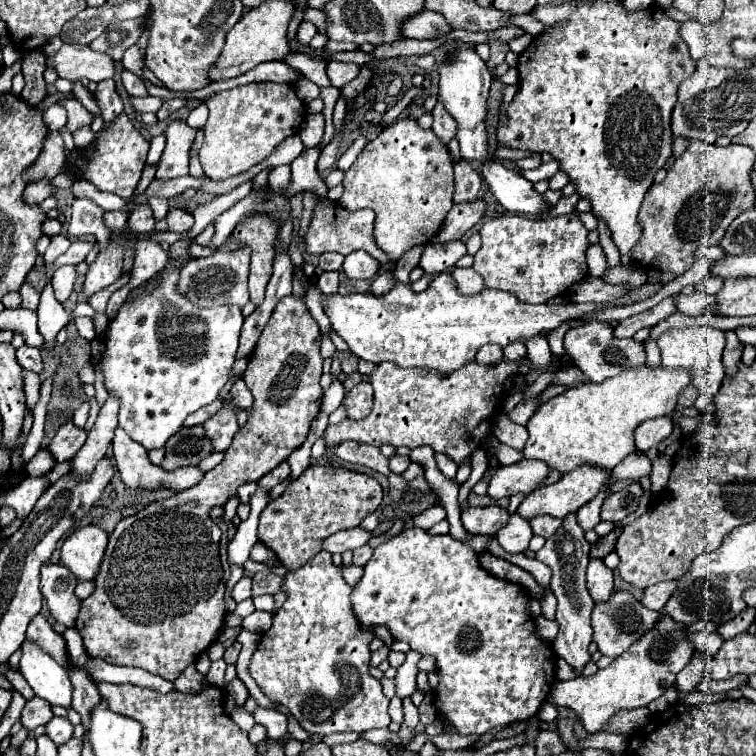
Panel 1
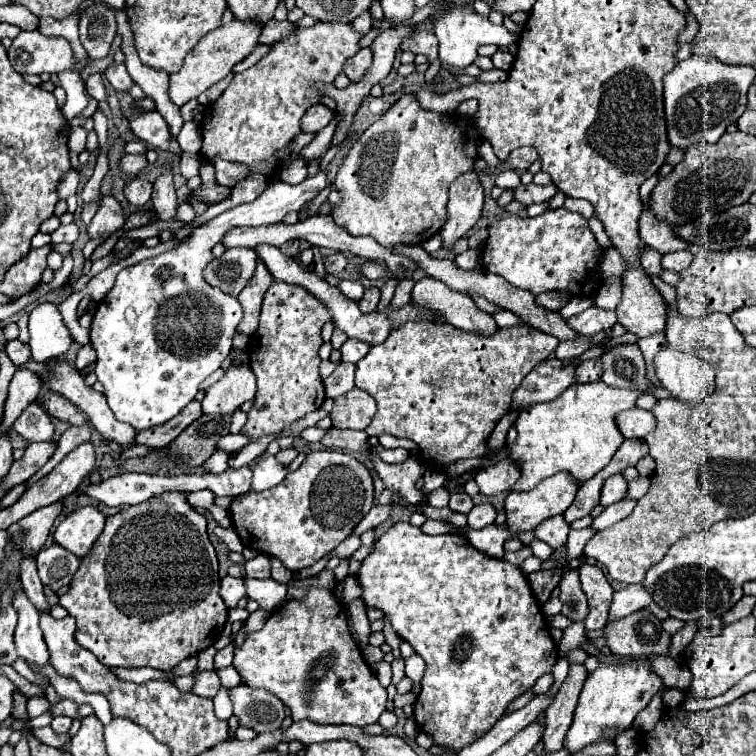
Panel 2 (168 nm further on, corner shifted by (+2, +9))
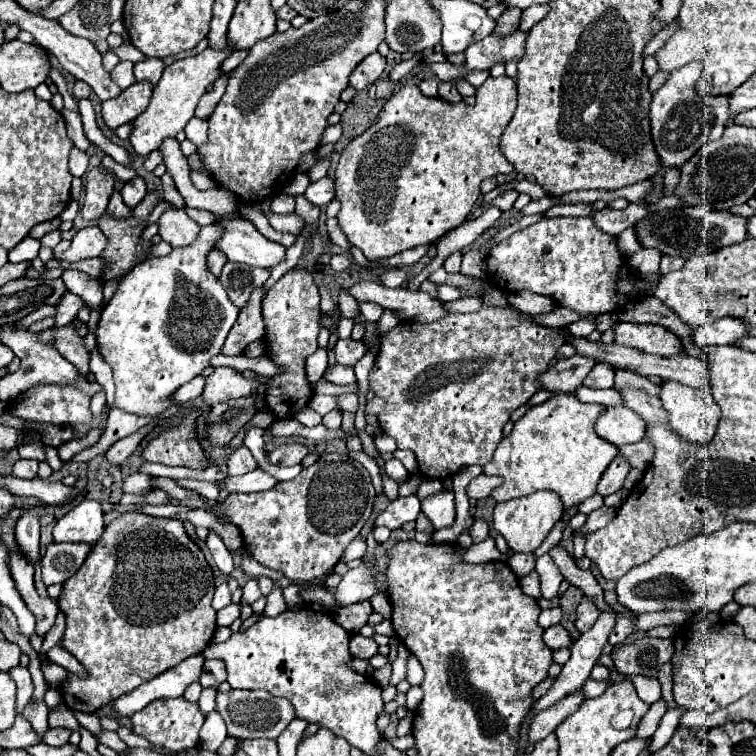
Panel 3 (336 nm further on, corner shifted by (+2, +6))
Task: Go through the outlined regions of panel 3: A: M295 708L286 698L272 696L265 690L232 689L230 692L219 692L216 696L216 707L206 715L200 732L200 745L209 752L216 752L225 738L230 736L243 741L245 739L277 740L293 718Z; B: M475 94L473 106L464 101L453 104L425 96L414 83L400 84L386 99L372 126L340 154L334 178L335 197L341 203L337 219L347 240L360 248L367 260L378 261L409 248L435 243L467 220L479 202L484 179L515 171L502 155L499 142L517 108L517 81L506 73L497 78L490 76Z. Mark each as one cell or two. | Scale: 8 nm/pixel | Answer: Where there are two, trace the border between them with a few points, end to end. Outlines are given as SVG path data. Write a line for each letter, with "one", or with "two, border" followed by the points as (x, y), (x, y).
A: two, border (215, 708), (225, 721), (228, 735)
B: one

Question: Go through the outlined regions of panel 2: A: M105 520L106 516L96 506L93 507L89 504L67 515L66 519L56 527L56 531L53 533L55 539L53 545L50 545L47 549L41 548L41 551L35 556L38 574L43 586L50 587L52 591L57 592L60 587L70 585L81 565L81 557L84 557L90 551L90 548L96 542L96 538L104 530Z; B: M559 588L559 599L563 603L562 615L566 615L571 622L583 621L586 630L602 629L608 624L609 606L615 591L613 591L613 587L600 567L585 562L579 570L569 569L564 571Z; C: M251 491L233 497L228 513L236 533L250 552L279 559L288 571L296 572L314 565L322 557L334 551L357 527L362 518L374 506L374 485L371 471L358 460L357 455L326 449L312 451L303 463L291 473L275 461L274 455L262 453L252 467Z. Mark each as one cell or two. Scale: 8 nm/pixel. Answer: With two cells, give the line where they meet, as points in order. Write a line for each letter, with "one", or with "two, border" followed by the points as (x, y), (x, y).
A: two, border (55, 542), (68, 549), (80, 558)
B: two, border (579, 570), (579, 584), (584, 593), (588, 611), (583, 620)
C: two, border (288, 472), (274, 486), (264, 490), (251, 491)

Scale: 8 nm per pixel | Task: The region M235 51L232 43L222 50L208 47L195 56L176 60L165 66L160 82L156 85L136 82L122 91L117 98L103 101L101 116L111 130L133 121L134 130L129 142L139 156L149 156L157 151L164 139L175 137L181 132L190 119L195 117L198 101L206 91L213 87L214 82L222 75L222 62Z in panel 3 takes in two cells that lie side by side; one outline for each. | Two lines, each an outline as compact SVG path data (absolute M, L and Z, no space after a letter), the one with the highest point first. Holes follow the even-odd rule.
M228 42L227 47L222 50L208 47L195 56L188 56L165 66L160 82L153 87L148 108L133 121L134 130L129 142L136 154L143 157L149 156L159 149L164 139L175 137L185 128L186 123L195 117L195 109L200 98L222 75L222 62L234 51L235 47Z
M136 82L122 91L117 98L103 101L101 116L111 130L134 121L148 108L154 85Z

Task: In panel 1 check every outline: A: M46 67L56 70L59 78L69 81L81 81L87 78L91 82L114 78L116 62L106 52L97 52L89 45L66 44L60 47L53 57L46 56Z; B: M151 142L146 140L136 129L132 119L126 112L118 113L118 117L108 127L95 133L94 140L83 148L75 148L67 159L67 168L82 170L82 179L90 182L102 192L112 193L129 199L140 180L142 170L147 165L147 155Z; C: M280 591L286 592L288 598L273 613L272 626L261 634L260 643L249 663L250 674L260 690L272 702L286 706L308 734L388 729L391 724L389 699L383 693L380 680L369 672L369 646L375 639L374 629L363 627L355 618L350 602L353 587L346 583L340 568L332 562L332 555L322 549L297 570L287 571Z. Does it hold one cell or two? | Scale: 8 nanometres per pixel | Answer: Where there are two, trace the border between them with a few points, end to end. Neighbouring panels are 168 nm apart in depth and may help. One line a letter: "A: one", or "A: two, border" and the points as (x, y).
A: one
B: one
C: one

